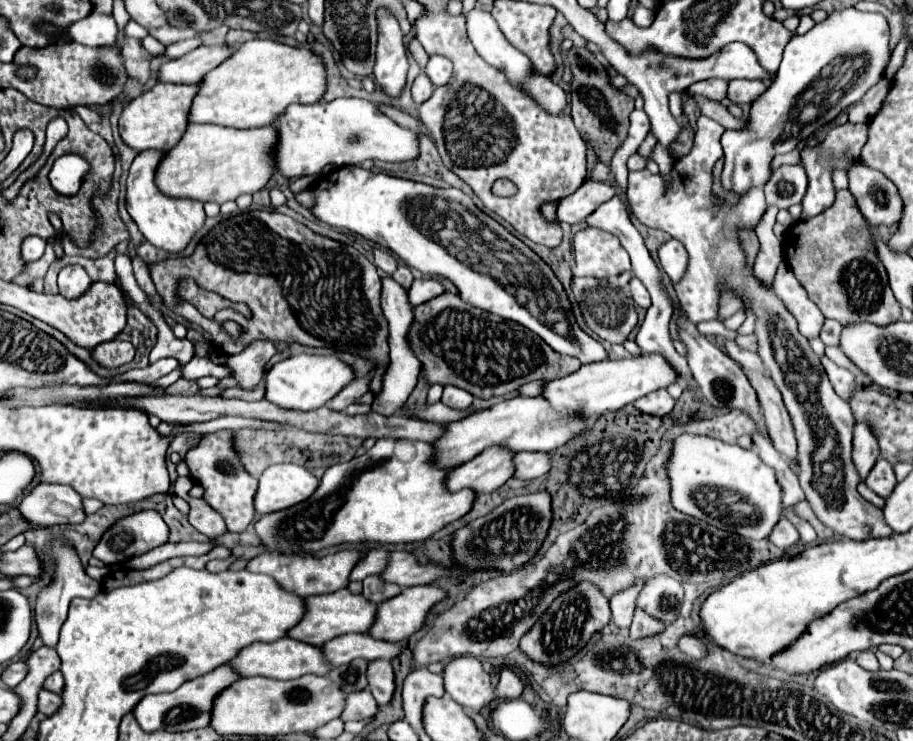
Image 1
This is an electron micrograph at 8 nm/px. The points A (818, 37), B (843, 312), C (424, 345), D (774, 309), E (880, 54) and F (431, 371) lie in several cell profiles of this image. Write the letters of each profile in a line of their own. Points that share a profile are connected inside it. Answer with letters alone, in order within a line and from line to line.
A E
B
C F
D

